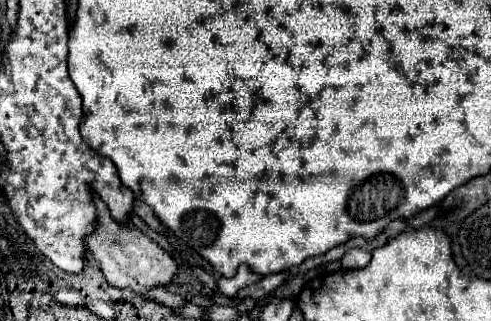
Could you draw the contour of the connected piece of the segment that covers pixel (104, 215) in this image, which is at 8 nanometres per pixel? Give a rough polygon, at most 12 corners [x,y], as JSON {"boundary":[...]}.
{"boundary":[[100,199],[88,251],[116,289],[146,295],[178,265]]}

